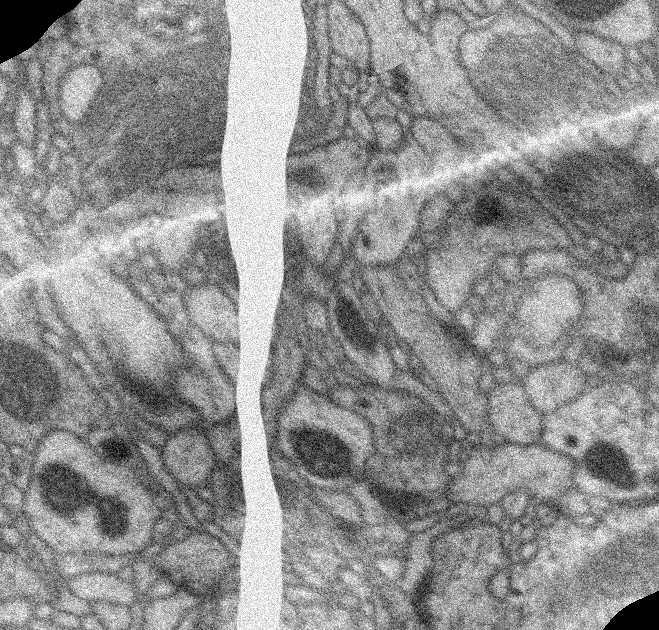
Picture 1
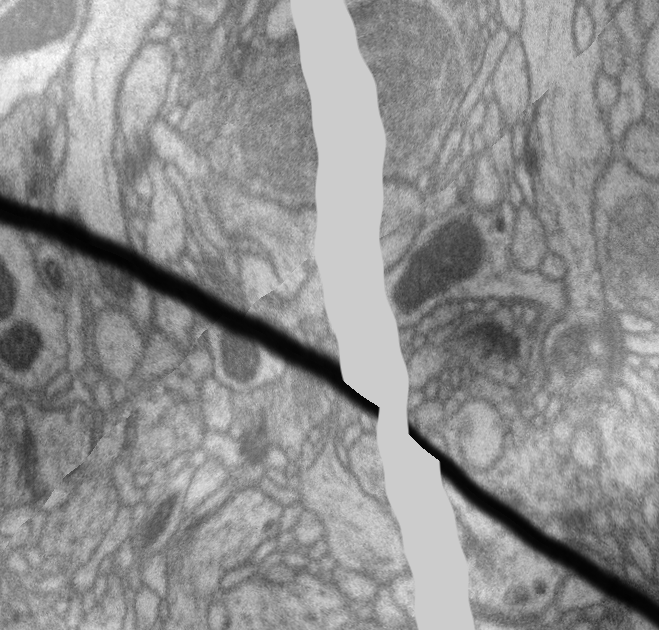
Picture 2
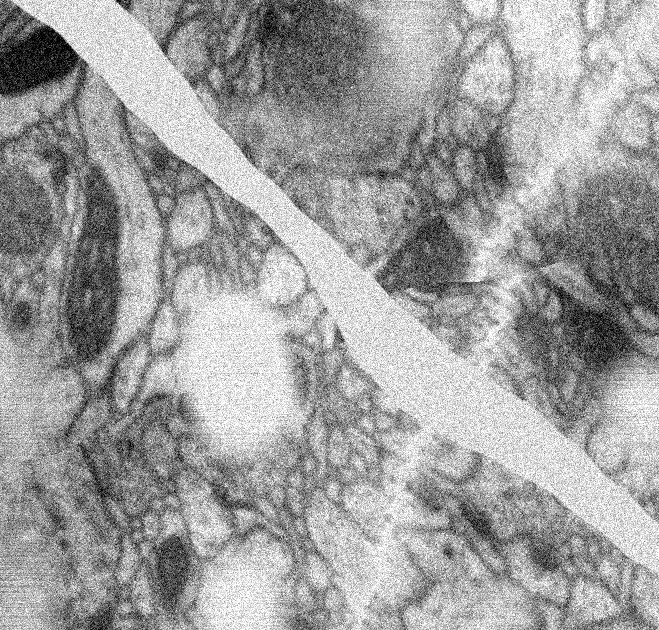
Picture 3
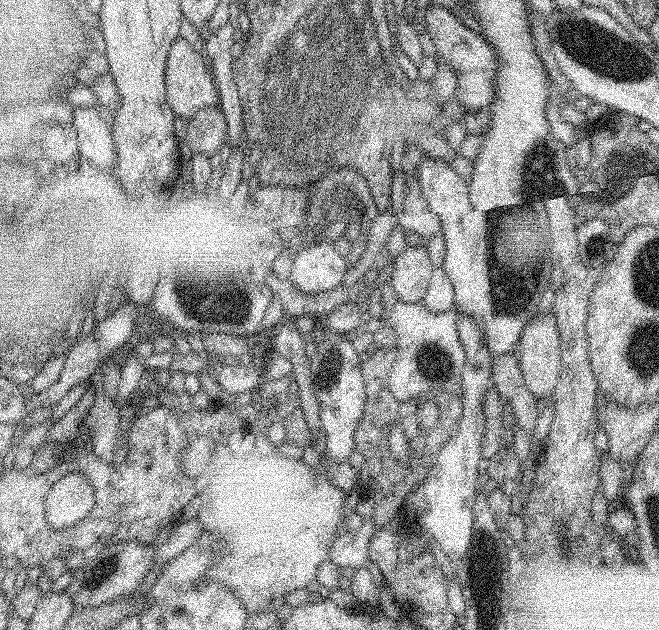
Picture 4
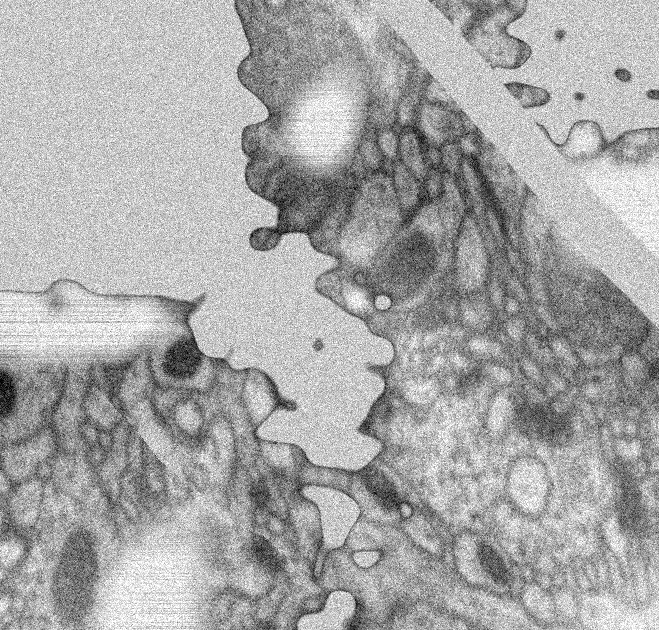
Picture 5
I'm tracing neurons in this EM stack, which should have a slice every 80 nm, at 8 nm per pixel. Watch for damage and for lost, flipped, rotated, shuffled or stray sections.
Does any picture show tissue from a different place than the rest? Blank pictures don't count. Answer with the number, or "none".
none

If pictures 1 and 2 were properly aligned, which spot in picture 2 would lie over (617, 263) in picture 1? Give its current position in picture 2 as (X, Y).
(539, 415)

